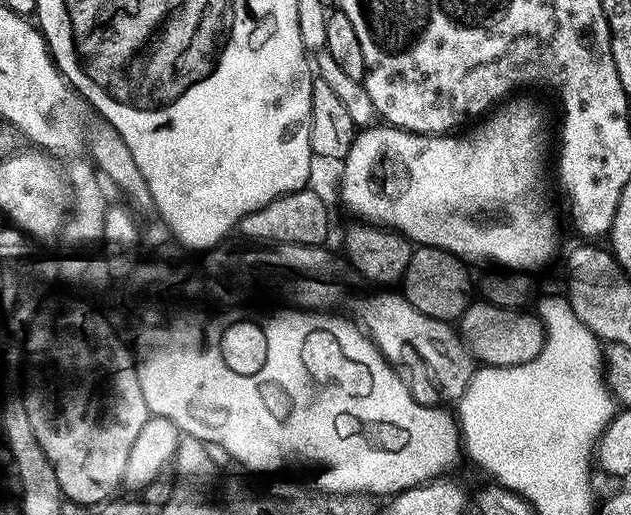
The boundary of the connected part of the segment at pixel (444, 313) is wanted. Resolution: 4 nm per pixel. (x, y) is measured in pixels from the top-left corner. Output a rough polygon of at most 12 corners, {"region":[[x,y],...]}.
{"region":[[443,248],[414,252],[404,299],[441,320],[465,321],[472,270]]}

